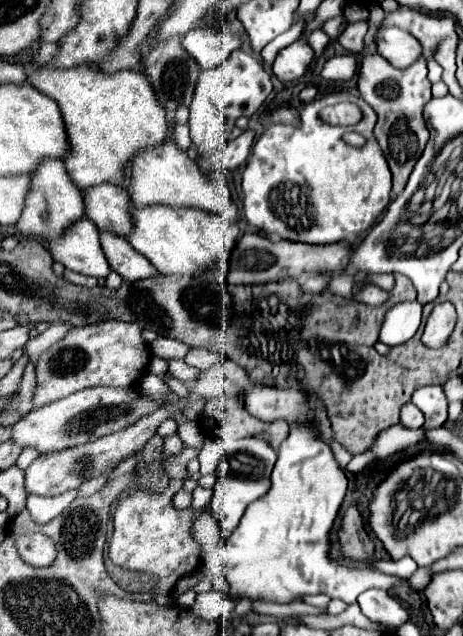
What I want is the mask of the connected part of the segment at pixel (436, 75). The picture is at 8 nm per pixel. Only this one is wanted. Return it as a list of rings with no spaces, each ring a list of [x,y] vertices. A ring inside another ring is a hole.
[[[425,53],[425,57],[427,57],[427,67],[429,67],[429,81],[431,81],[431,83],[441,81],[441,73],[443,73],[441,65],[439,65],[429,53]]]

